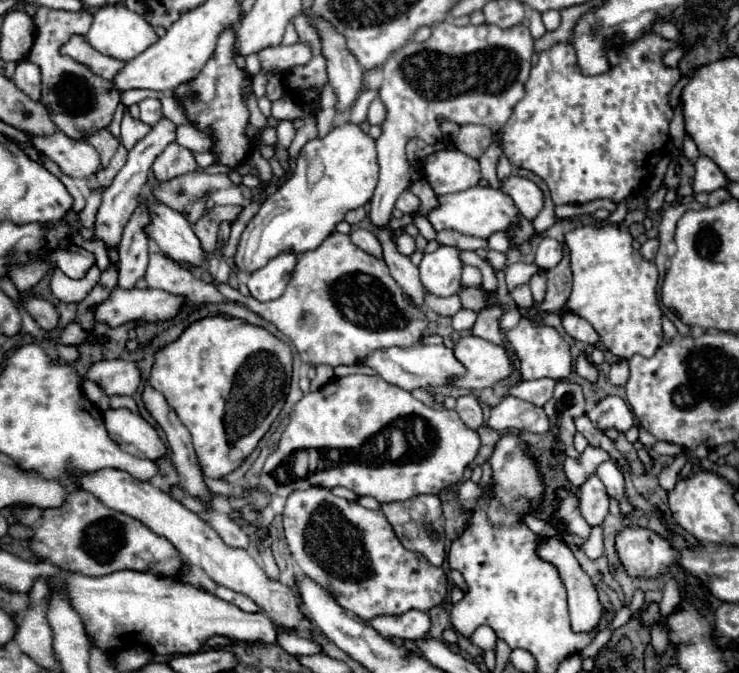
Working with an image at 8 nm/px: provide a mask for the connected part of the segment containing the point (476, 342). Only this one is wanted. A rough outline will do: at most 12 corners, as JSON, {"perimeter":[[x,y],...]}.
{"perimeter":[[459,338],[449,386],[483,390],[513,372],[503,346]]}

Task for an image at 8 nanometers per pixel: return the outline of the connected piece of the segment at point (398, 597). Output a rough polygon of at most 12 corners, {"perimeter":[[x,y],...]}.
{"perimeter":[[327,488],[285,504],[303,574],[361,620],[429,612],[445,572],[381,510]]}

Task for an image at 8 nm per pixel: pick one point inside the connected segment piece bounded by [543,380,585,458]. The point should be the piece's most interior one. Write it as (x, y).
(567, 403)

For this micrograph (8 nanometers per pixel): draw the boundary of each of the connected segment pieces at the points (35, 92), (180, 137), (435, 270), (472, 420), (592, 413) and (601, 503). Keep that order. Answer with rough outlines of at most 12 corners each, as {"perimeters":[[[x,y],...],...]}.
{"perimeters":[[[17,64],[13,82],[31,100],[41,96],[39,66]],[[179,126],[175,142],[209,152],[213,138],[195,126]],[[453,246],[423,254],[421,282],[433,296],[461,290],[461,258]],[[475,396],[457,398],[457,414],[471,430],[479,430]],[[619,396],[603,398],[587,410],[601,430],[627,432],[635,426],[629,404]],[[597,476],[579,488],[581,514],[601,524],[609,512],[609,494]]]}

